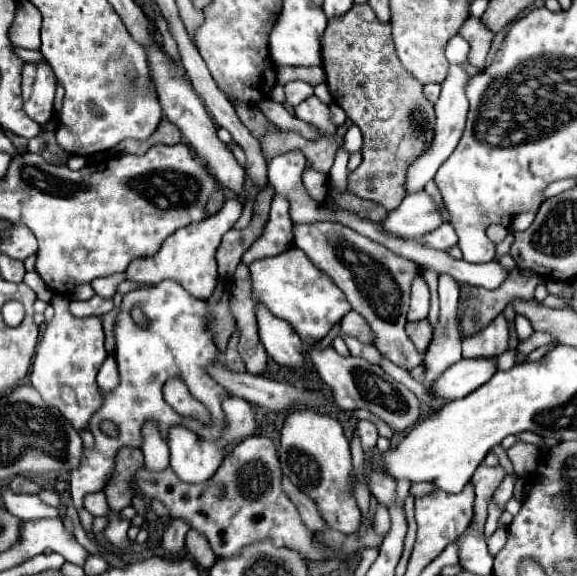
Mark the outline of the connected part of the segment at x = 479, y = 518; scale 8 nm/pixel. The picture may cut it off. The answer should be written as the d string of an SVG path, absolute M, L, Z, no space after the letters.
M480 465L472 477L472 483L476 487L476 501L474 501L474 527L484 527L486 521L486 507L490 495L496 491L496 487L506 477L502 467L486 467Z

